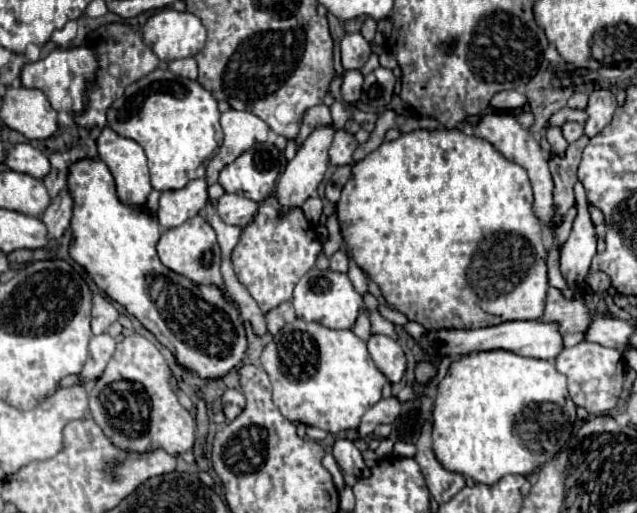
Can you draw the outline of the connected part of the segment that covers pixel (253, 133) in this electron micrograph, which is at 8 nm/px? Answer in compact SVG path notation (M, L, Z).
M229 109L221 113L221 127L223 127L223 145L219 147L219 153L209 161L207 165L207 183L217 183L217 177L221 169L229 163L233 163L243 151L251 149L255 143L267 141L269 127L265 121L261 121L251 111L237 111Z

